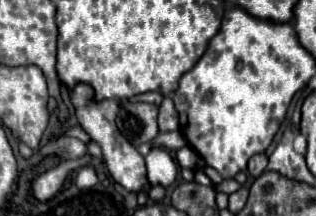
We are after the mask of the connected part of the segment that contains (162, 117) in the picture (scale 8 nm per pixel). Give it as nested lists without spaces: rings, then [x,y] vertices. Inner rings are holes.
[[[163,98],[159,106],[159,132],[171,132],[179,130],[179,120],[175,114],[175,106],[171,98]]]

